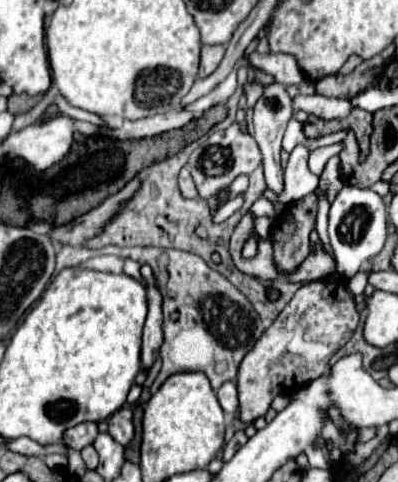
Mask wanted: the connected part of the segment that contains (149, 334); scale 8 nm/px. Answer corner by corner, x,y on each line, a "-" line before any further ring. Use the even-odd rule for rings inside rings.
148,264
140,266
140,274
146,286
146,302
148,302
148,316
144,322
144,338
142,338
142,368
150,370
162,346
162,294
158,290
154,272

